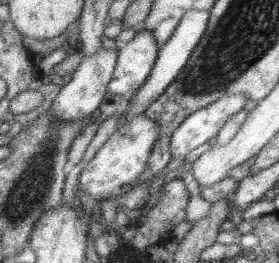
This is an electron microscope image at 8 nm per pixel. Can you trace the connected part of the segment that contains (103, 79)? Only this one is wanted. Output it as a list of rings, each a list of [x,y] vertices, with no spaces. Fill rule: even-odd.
[[[118,46],[114,49],[98,48],[94,55],[86,56],[82,55],[80,64],[76,66],[76,70],[71,74],[69,82],[63,84],[58,90],[50,110],[54,112],[54,118],[58,120],[78,120],[82,116],[88,116],[89,114],[100,105],[103,101],[104,95],[106,95],[106,86],[110,81],[112,72],[116,63],[116,51]]]

